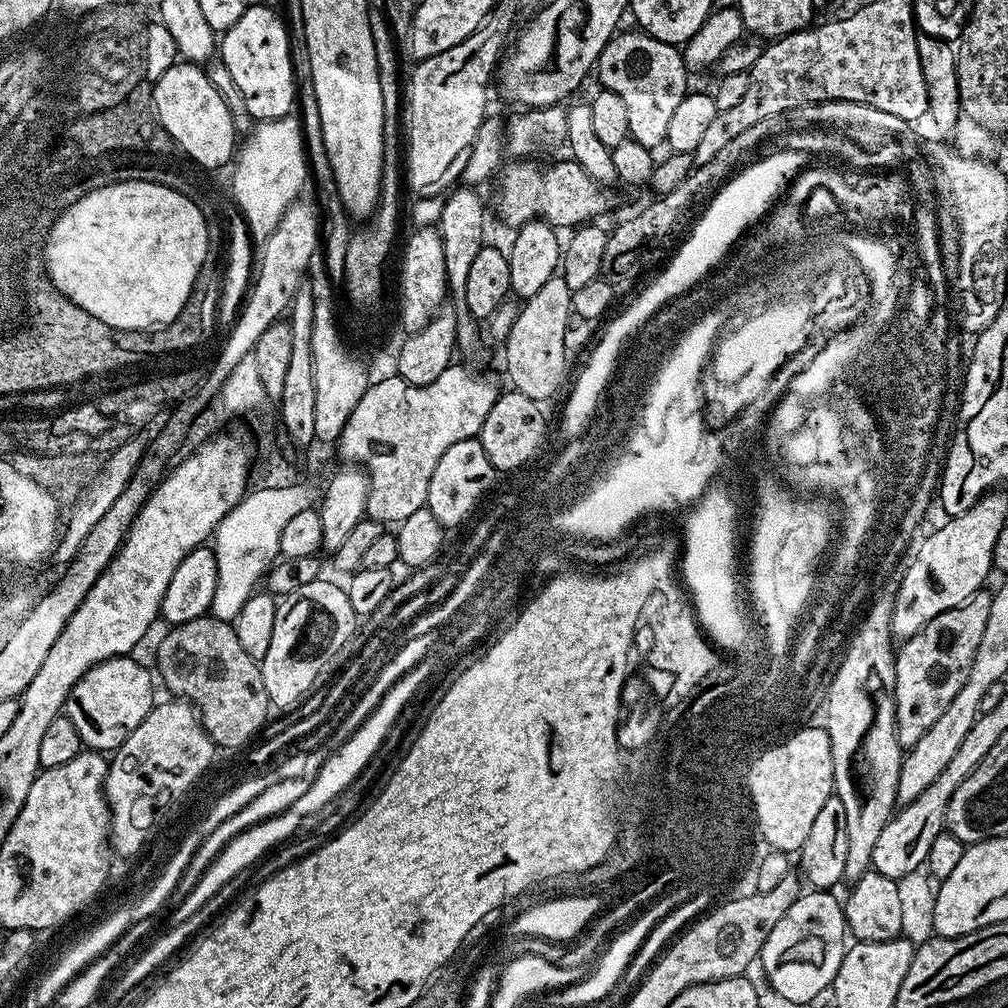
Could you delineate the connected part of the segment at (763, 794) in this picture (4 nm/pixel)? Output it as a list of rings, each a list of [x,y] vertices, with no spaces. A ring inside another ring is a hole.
[[[801,727],[793,737],[784,743],[784,747],[768,752],[752,772],[752,789],[756,793],[759,804],[760,819],[764,821],[766,838],[777,852],[789,854],[799,853],[806,842],[806,834],[810,834],[810,826],[814,826],[814,818],[818,818],[818,810],[826,806],[828,799],[834,795],[834,766],[832,765],[832,747],[827,731],[823,727]]]

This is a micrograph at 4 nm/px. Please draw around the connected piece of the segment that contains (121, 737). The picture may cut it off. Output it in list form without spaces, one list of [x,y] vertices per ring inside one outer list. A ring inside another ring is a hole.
[[[131,655],[115,656],[95,664],[64,699],[62,714],[70,718],[74,730],[78,730],[80,743],[85,749],[101,754],[119,749],[120,744],[126,742],[128,735],[138,730],[140,723],[151,714],[154,707],[153,673],[148,673],[138,661],[132,659]]]

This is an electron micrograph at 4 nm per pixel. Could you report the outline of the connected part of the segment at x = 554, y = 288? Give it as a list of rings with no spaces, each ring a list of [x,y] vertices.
[[[560,274],[550,278],[538,294],[527,297],[523,301],[520,313],[516,316],[514,326],[510,330],[507,340],[502,345],[504,351],[504,364],[508,367],[508,376],[512,379],[511,387],[515,391],[526,394],[526,398],[537,402],[545,402],[560,388],[564,380],[564,371],[568,368],[568,348],[564,343],[568,340],[568,316],[572,309],[572,293]]]

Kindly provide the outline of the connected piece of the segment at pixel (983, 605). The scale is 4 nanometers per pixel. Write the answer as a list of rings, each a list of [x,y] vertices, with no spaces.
[[[981,590],[975,592],[969,600],[965,600],[958,608],[951,608],[926,622],[912,637],[905,639],[896,652],[896,736],[900,740],[901,749],[912,748],[938,722],[942,710],[954,702],[954,694],[962,690],[966,678],[970,674],[970,666],[974,662],[974,654],[978,654],[978,642],[982,642],[982,630],[986,630],[986,618],[990,614],[992,592]]]

